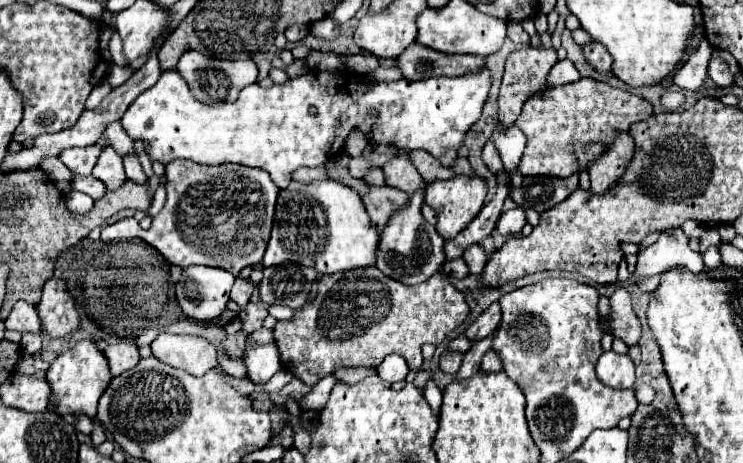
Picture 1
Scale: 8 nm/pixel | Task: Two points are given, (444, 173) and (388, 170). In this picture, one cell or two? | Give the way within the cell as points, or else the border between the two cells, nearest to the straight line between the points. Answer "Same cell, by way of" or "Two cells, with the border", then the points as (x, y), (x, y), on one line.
Two cells, with the border (410, 151), (408, 153), (408, 157), (411, 159), (413, 166), (415, 166), (415, 168), (419, 171), (420, 179), (423, 179), (426, 182), (426, 184)

